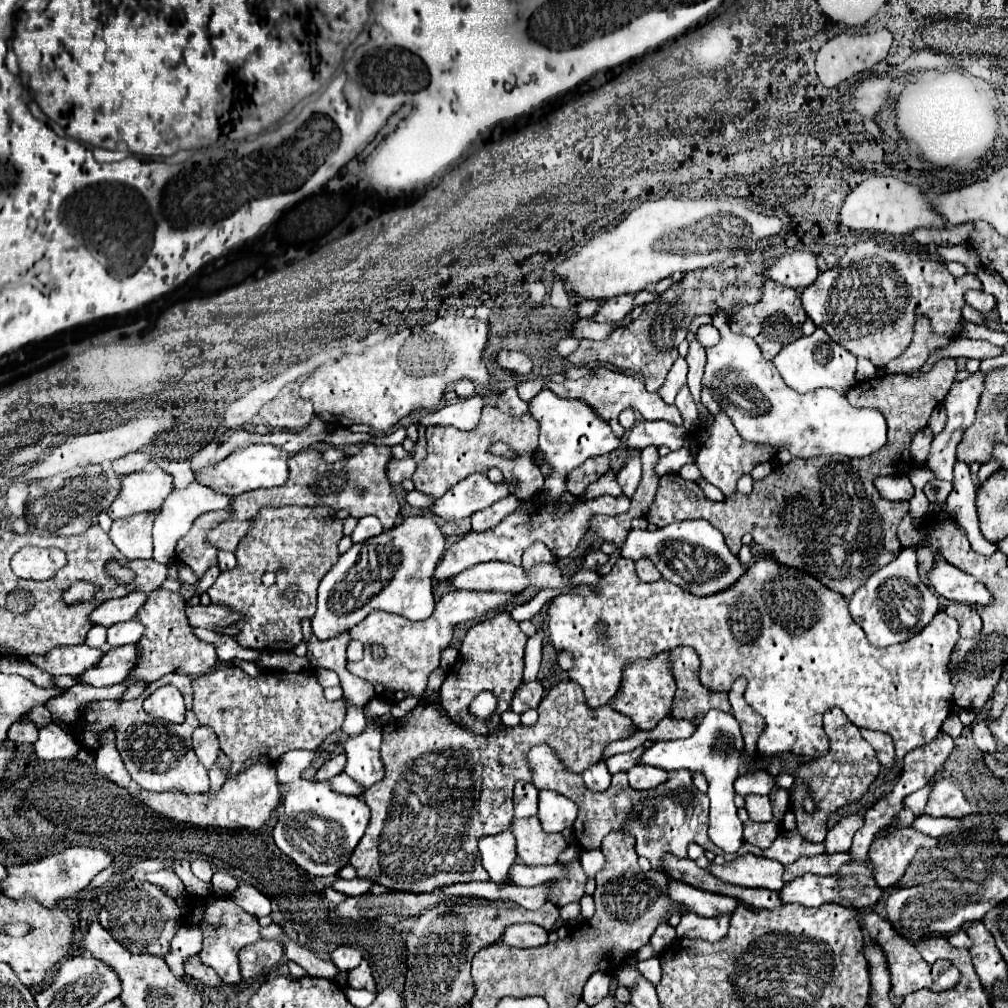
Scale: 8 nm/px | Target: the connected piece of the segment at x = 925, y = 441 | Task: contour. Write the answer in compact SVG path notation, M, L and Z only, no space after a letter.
M928 427L920 429L920 431L914 435L910 453L912 453L912 459L914 459L918 465L926 459L928 451L930 451L930 443L932 443L932 439L934 439L934 435L932 435L932 431L930 431Z

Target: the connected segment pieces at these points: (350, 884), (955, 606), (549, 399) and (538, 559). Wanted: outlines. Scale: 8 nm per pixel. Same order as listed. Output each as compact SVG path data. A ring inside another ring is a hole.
M358 877L352 879L352 881L336 879L336 881L332 883L332 887L334 887L336 891L340 891L340 893L344 893L344 895L348 895L348 897L356 897L356 895L368 893L372 885L374 885L374 881L370 881L370 879L358 879Z
M952 603L946 607L944 611L946 615L954 617L960 625L960 637L974 637L978 635L978 631L982 629L982 619L978 617L978 613L974 611L974 607L970 605L962 605L962 603Z
M542 389L528 403L528 411L540 425L540 449L544 451L544 457L552 465L556 465L556 467L552 467L554 473L550 477L546 477L546 481L544 481L544 491L552 497L560 497L562 493L566 493L566 483L564 483L566 475L572 469L576 469L580 463L584 463L588 457L612 453L612 451L626 447L624 441L610 431L610 425L606 425L604 419L600 419L594 413L594 409L586 407L586 403L582 403L582 401L556 397L550 389Z
M534 545L534 547L526 549L526 553L522 557L522 567L524 567L524 571L530 571L538 563L552 563L552 561L554 561L554 557L550 551L546 551L542 545Z

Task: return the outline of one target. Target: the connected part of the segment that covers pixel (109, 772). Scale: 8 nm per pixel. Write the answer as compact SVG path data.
M114 729L98 733L98 757L96 757L96 771L100 771L104 777L108 777L112 783L118 787L128 787L130 785L130 775L122 763L122 757L118 755L118 749L114 745Z

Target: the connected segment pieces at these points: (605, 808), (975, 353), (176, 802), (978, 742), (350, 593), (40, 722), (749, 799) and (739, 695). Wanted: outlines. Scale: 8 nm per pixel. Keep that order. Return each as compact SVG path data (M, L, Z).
M532 747L528 755L528 763L534 775L534 785L538 789L554 789L578 805L578 819L574 823L574 833L578 835L580 845L584 849L598 849L600 841L614 831L614 827L626 827L632 835L636 835L636 851L652 863L652 869L660 869L660 859L664 853L674 853L676 857L686 857L686 847L694 841L700 847L720 855L720 849L714 847L708 839L708 799L700 793L692 783L692 773L670 771L668 779L650 791L634 791L628 785L624 773L612 777L606 793L590 791L580 777L562 769L562 763L550 751L550 747Z
M954 337L946 347L934 351L928 361L924 363L924 367L920 367L920 371L914 371L914 375L924 375L928 373L934 363L938 363L942 357L952 357L952 359L958 359L958 357L964 357L964 359L986 359L986 357L998 357L1002 355L1004 351L1000 347L994 347L992 343L988 341L982 341L982 339L968 339L968 337Z
M256 763L254 767L248 767L246 771L234 775L228 779L220 791L216 793L180 793L180 791L168 791L168 793L150 793L150 791L138 791L132 795L134 803L140 803L154 813L178 821L178 823L190 823L198 827L220 827L220 829L250 829L258 831L262 825L268 823L272 811L276 809L280 801L280 787L276 781L276 769L272 765Z
M982 719L982 721L974 723L972 737L975 745L982 753L994 753L996 751L996 741L992 733L988 731L986 723L988 723L988 719Z
M430 515L424 517L406 517L398 527L392 527L376 537L370 537L364 543L352 545L344 555L340 555L338 563L328 571L318 587L318 609L312 619L312 635L320 641L336 637L346 629L352 629L362 619L368 617L370 611L382 609L396 615L402 615L410 621L424 621L434 611L434 597L432 597L432 573L436 563L444 553L444 535L440 533L438 525Z
M44 705L42 707L34 707L34 709L26 711L20 719L22 721L30 721L36 729L42 729L42 727L46 727L50 723L50 711Z
M746 795L744 797L744 807L748 811L748 817L752 821L770 821L772 819L772 805L770 805L770 799L768 797L762 797L762 795Z
M744 677L736 679L736 683L730 691L730 705L732 705L732 715L740 723L742 737L744 737L742 755L752 757L752 755L756 755L756 741L766 725L764 725L764 719L756 711L752 711L752 707L748 707L748 703L744 701L744 689L746 689L746 679Z

